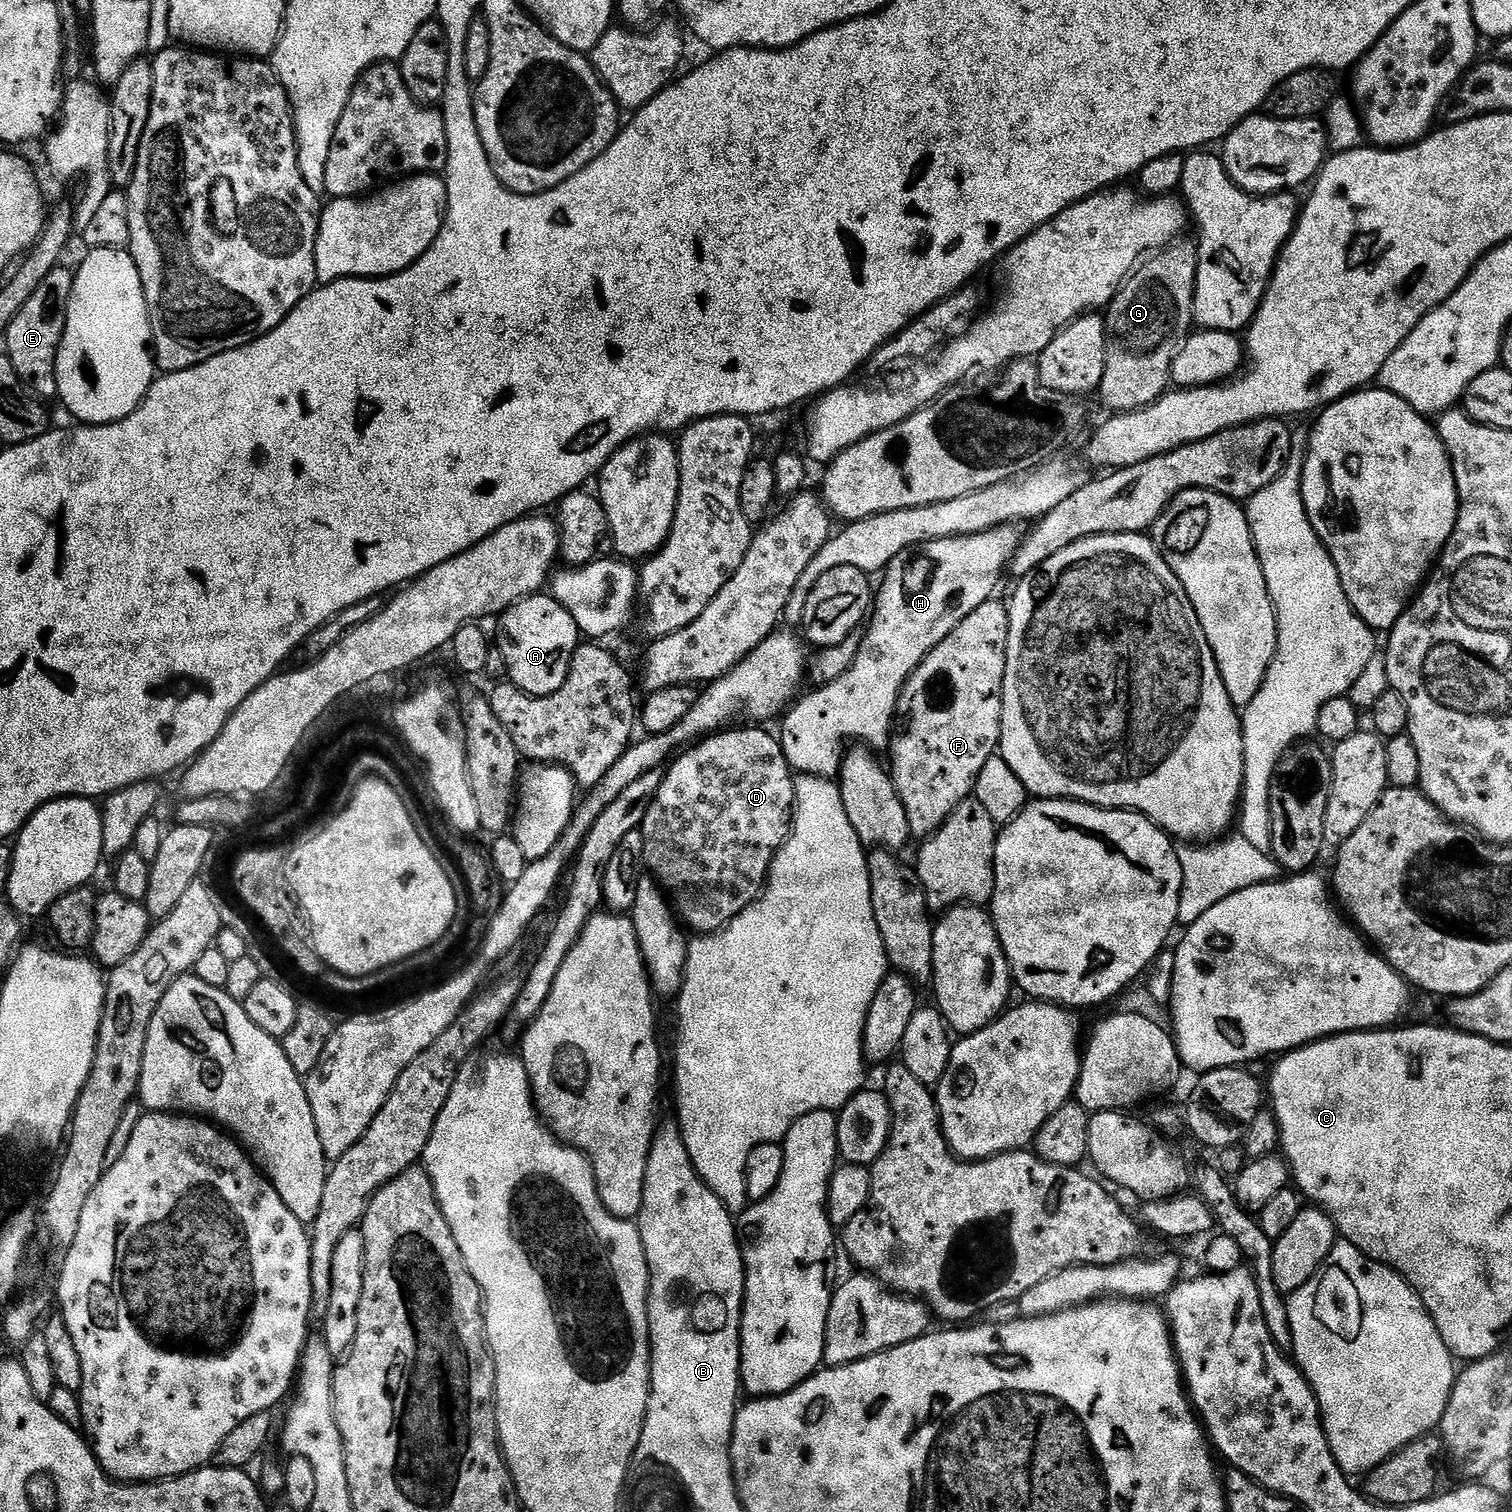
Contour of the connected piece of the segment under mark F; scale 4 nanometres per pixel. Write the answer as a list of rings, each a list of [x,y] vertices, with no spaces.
[[[993,598],[978,606],[974,614],[967,616],[943,642],[934,646],[900,691],[896,715],[900,720],[904,719],[904,728],[897,727],[890,740],[890,771],[898,798],[902,798],[902,806],[906,806],[906,818],[913,837],[934,835],[944,825],[945,818],[975,793],[982,766],[997,755],[1000,747],[1008,609],[998,601]]]

